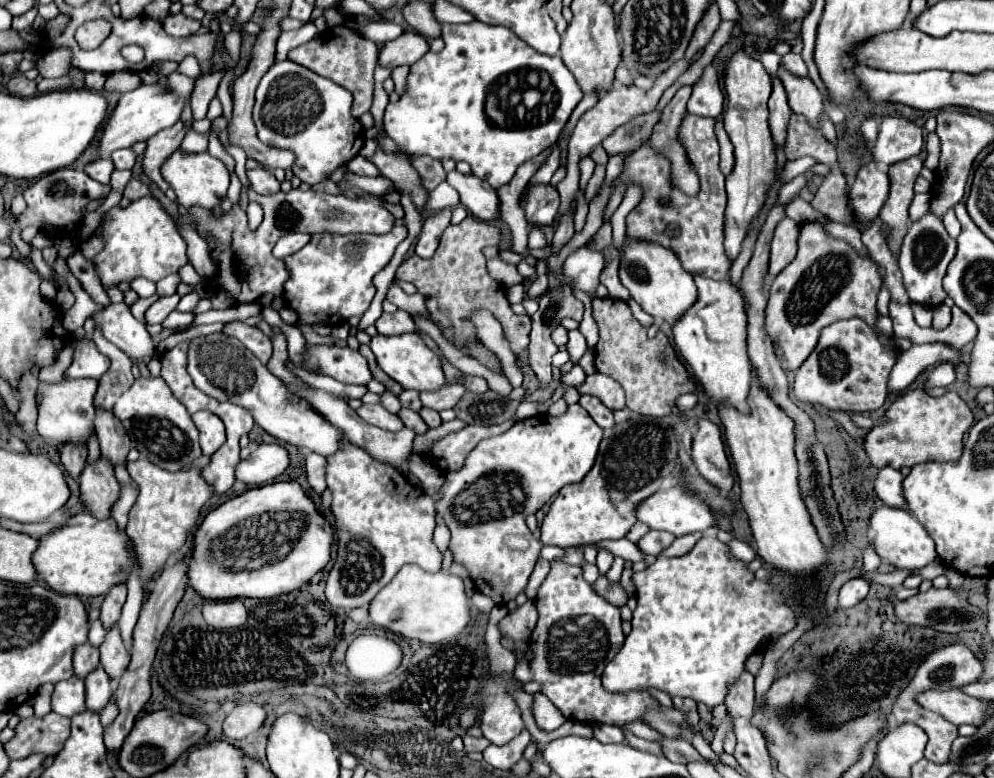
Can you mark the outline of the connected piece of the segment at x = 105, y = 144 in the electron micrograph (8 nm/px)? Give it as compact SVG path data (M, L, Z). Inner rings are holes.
M171 72L167 76L167 86L141 84L139 88L123 94L115 112L109 116L109 120L103 128L103 134L99 140L99 148L101 148L99 158L109 158L111 152L125 148L125 146L131 148L135 142L145 142L147 138L151 138L159 130L173 126L181 118L181 112L191 98L191 92L195 88L195 80L197 78L189 78L181 72Z

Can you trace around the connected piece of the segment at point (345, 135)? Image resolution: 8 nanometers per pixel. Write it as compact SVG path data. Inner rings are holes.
M283 60L283 62L275 62L267 74L261 78L257 94L255 94L255 108L253 108L253 120L257 126L257 134L259 140L267 146L275 146L275 148L285 148L295 152L297 160L295 160L295 168L293 174L299 176L303 182L313 186L321 180L325 180L325 176L333 170L337 170L339 166L347 164L351 158L355 158L359 154L359 150L365 144L363 138L363 126L359 124L359 120L355 120L351 116L351 102L353 96L351 92L347 92L343 86L311 72L305 66L299 66L291 60Z

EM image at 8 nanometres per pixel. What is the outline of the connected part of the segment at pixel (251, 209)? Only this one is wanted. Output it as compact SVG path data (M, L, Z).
M249 203L246 209L248 228L255 231L263 220L262 208L257 203Z

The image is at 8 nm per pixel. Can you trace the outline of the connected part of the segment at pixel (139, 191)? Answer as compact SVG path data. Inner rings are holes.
M131 178L129 184L127 184L127 198L133 202L133 200L139 200L143 196L149 196L149 188L143 182Z

